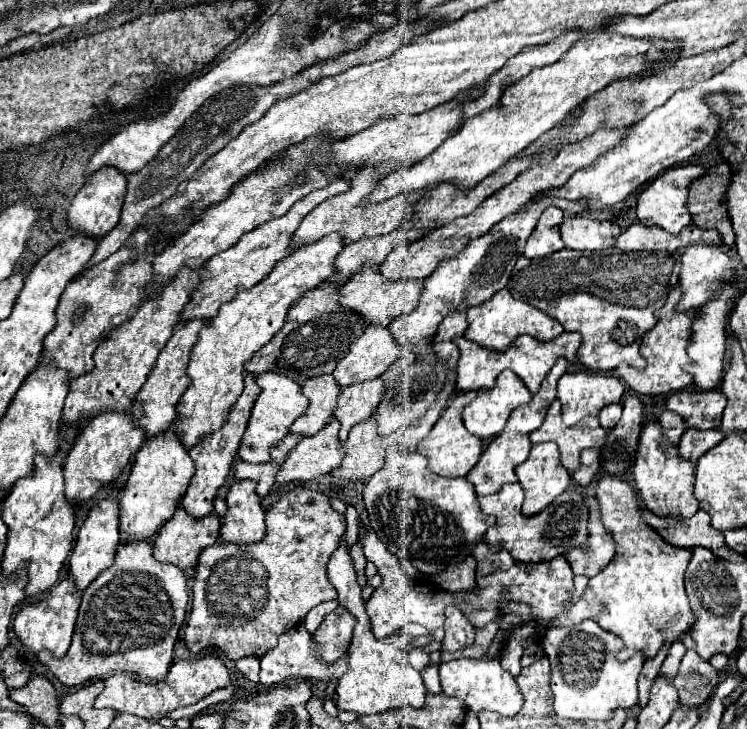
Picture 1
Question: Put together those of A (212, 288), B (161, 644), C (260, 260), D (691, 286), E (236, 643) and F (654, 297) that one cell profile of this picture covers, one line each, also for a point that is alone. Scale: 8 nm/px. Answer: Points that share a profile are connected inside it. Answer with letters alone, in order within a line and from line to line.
A C
B
D
E
F

